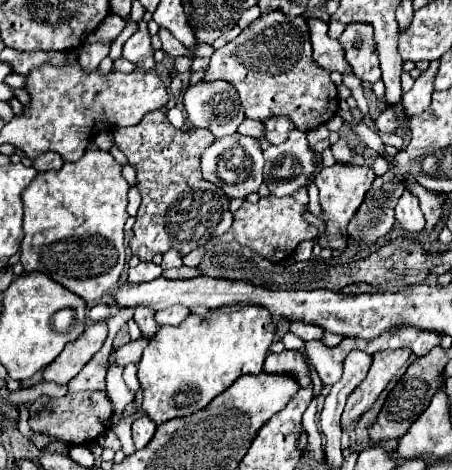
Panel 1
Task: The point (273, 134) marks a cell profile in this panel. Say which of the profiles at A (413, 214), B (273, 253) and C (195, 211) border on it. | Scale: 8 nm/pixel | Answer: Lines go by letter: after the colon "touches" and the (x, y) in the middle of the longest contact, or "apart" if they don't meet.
A: apart
B: apart
C: apart

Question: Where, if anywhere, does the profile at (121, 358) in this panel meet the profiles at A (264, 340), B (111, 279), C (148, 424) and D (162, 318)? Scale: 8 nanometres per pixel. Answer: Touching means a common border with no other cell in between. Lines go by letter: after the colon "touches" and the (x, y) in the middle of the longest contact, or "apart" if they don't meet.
A: touches (142, 351)
B: apart
C: apart
D: apart

